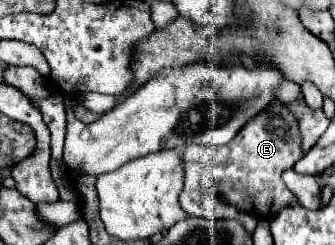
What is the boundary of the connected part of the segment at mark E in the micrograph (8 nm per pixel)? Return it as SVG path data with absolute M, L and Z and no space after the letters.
M271 102L265 110L253 116L239 134L223 146L189 145L184 153L184 170L187 164L197 164L201 186L211 190L221 200L231 202L243 212L263 220L273 220L279 210L297 202L293 192L281 180L281 174L303 156L299 122L283 102Z

